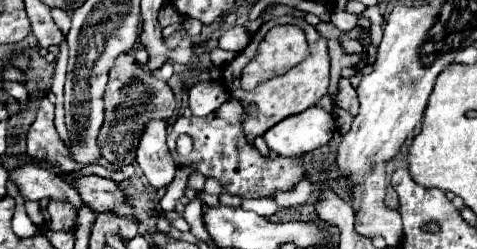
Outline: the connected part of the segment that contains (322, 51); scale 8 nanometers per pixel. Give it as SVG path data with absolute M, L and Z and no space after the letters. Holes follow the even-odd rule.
M280 16L280 18L272 18L270 22L264 22L262 28L258 30L258 34L250 40L250 44L232 60L232 70L230 70L230 64L222 70L222 84L226 86L228 94L236 100L240 100L244 106L248 104L256 104L258 112L254 116L246 112L246 116L242 118L242 126L244 126L244 134L264 134L266 130L270 130L274 124L278 124L282 118L288 118L288 116L294 116L294 114L300 114L304 112L306 108L314 106L326 92L328 92L328 80L330 80L330 58L328 58L328 48L326 48L326 38L322 38L314 26L306 24L304 18L294 18L294 16ZM276 24L294 24L294 26L300 26L306 34L306 40L308 40L308 46L310 46L310 54L298 64L294 66L292 70L288 70L284 76L276 76L272 80L266 80L262 82L260 86L256 86L254 90L250 92L244 92L240 88L240 72L242 68L256 56L256 48L260 44L260 38L270 30L274 28Z

